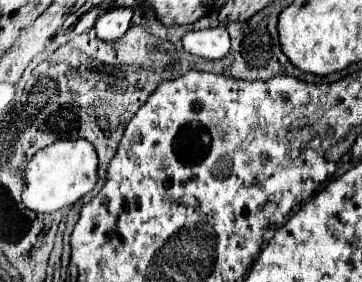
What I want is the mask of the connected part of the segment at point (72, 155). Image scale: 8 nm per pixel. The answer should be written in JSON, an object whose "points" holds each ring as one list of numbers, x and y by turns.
{"points":[[59,140,49,148,39,150,25,170,25,190,23,204,41,214,55,214,61,208,73,206,85,194,89,194,97,184,99,158,95,146,87,140]]}

